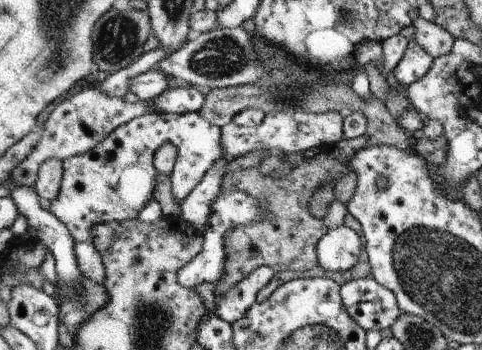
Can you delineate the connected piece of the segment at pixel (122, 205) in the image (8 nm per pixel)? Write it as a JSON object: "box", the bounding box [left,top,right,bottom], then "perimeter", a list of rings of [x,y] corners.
{"box":[50,113,222,284],"perimeter":[[[199,113],[144,114],[128,121],[109,133],[96,147],[62,161],[63,172],[60,191],[50,201],[50,213],[66,225],[74,240],[74,253],[78,269],[94,283],[103,284],[105,267],[98,249],[92,243],[90,229],[98,223],[136,220],[140,211],[153,199],[156,189],[157,168],[153,163],[157,149],[172,142],[178,149],[178,159],[170,175],[172,195],[182,205],[206,171],[222,159],[220,129],[204,121]]]}

